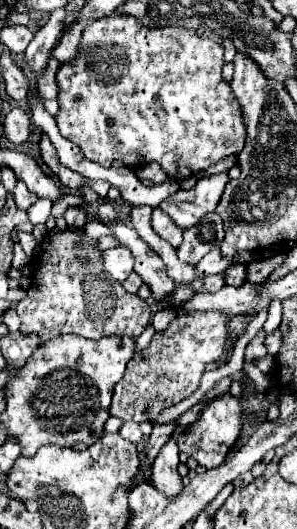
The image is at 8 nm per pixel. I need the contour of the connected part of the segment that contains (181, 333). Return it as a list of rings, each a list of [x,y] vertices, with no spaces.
[[[194,311],[176,317],[168,329],[154,333],[150,345],[132,357],[122,381],[116,383],[110,415],[122,421],[152,423],[162,409],[190,397],[198,389],[204,365],[218,361],[224,353],[224,347],[232,341],[232,319],[232,315],[222,311]]]

